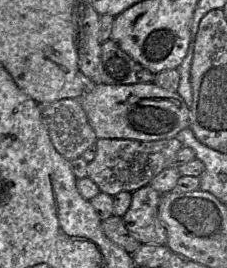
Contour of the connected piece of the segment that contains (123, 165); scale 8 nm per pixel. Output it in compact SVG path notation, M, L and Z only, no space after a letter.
M174 138L157 141L138 141L130 139L97 139L96 155L88 164L88 177L98 186L100 192L115 196L120 192L134 192L166 169L166 162L182 147Z

